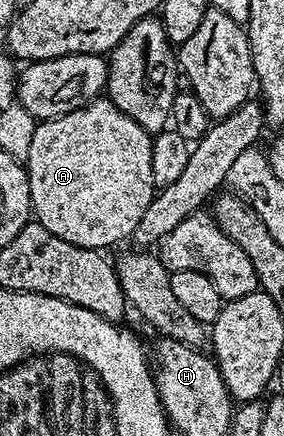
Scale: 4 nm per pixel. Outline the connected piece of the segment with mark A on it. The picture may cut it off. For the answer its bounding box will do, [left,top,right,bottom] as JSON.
[23,98,155,250]

